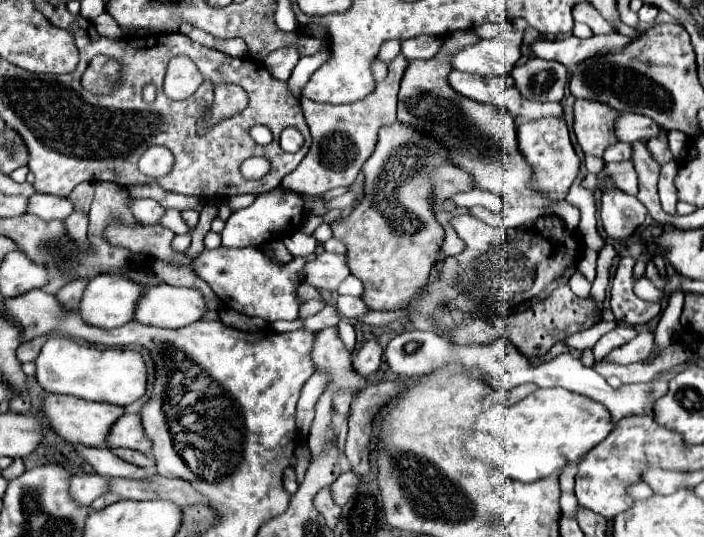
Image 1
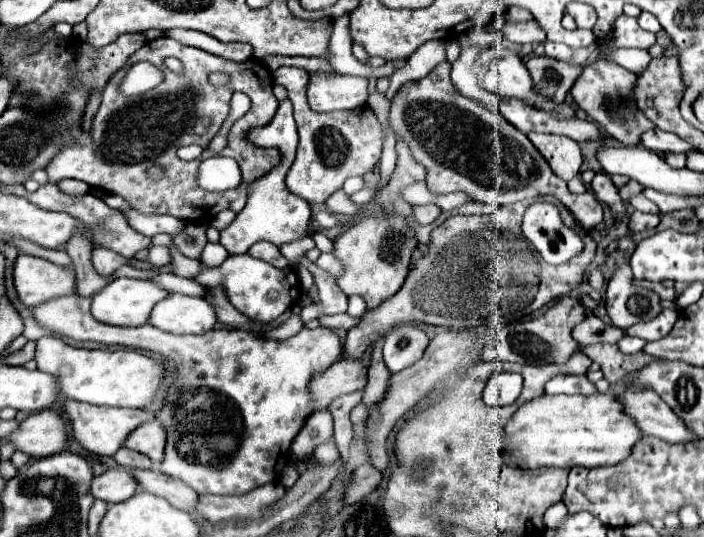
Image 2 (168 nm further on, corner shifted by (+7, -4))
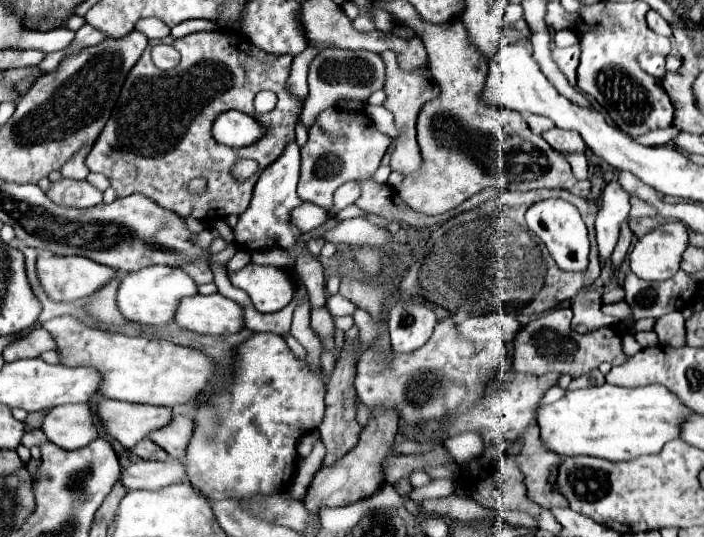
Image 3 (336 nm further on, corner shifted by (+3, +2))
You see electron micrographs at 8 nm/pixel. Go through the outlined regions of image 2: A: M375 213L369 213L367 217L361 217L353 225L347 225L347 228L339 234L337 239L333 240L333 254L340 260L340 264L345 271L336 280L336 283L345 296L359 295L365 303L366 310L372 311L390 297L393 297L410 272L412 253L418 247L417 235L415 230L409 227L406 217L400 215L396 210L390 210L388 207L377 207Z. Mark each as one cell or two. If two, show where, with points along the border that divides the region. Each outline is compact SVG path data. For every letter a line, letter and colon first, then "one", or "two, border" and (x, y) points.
A: one

